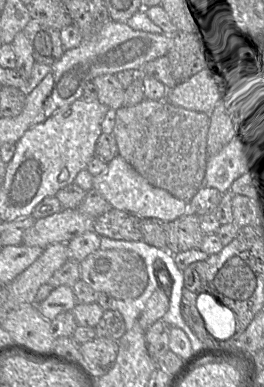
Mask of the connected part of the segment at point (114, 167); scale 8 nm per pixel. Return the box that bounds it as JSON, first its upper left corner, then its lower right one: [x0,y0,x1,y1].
[93,154,188,222]

